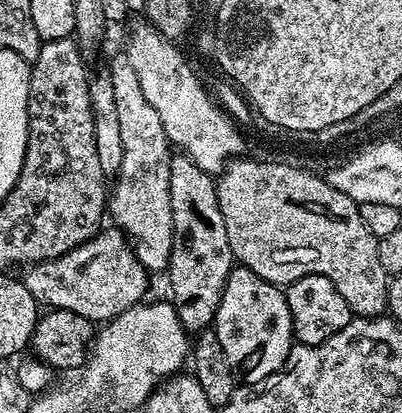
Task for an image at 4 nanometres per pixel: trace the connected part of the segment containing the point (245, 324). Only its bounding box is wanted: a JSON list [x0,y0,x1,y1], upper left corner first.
[215,266,295,384]

